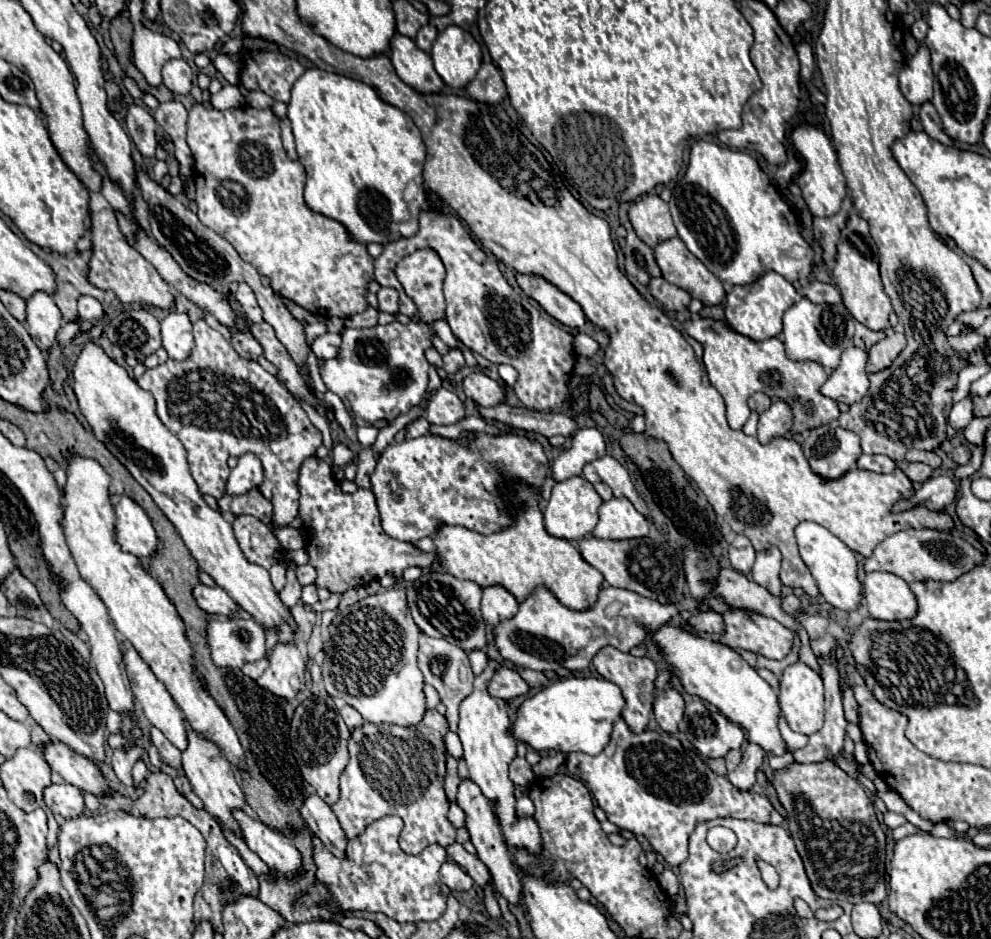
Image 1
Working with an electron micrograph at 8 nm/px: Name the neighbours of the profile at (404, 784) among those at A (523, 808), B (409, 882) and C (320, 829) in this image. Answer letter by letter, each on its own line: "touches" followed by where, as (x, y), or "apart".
A: apart
B: touches (398, 835)
C: touches (339, 822)

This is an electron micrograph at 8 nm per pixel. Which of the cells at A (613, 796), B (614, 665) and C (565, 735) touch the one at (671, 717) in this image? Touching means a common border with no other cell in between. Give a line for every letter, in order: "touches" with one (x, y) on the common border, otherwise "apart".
A: touches (668, 732)
B: touches (652, 704)
C: apart

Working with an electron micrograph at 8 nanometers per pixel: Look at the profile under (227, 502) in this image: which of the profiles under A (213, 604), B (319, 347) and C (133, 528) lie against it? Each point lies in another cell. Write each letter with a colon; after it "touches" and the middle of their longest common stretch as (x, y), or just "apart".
A: apart
B: apart
C: apart

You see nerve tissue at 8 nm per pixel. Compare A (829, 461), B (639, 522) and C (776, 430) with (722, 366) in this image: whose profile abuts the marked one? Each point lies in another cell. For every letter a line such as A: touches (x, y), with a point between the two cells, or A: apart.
A: touches (816, 427)
B: apart
C: touches (790, 410)

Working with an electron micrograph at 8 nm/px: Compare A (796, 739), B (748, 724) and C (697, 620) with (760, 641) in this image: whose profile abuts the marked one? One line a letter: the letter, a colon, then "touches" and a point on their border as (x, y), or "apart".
A: apart
B: touches (724, 645)
C: touches (724, 627)

